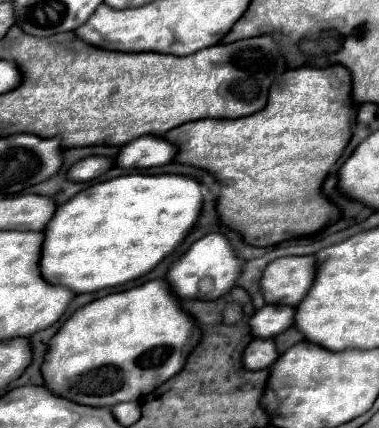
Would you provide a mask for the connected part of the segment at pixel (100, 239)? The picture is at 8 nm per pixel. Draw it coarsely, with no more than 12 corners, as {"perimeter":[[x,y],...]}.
{"perimeter":[[122,175],[44,227],[40,275],[76,295],[150,273],[202,185]]}

